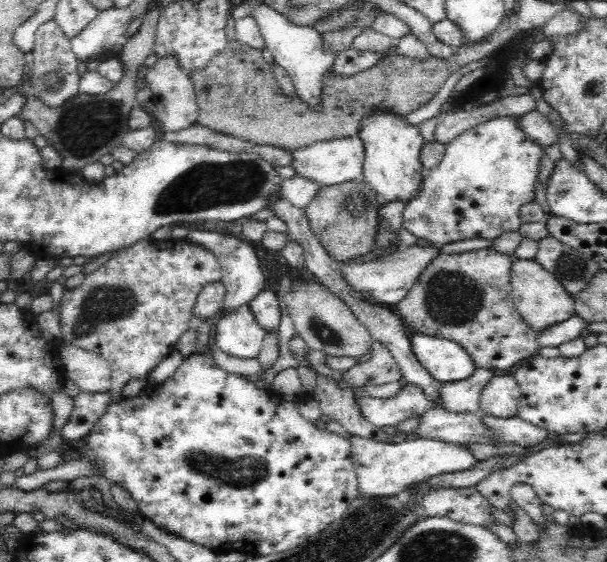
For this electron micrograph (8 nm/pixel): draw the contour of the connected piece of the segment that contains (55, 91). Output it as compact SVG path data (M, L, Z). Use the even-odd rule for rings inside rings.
M55 21L43 23L36 32L35 44L32 50L34 63L28 69L30 84L24 86L24 92L30 97L41 100L45 105L57 107L67 102L68 98L78 93L80 76L77 73L75 53L71 51L70 40L57 27Z

